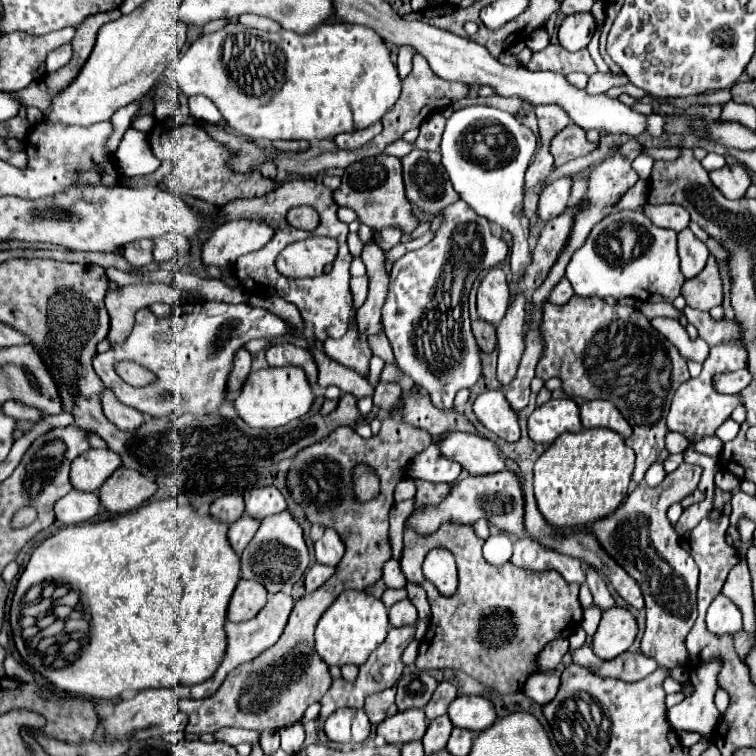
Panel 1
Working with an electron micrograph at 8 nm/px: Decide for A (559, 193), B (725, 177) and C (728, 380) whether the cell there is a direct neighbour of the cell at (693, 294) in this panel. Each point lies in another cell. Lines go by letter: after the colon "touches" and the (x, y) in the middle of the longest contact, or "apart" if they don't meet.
A: apart
B: apart
C: apart

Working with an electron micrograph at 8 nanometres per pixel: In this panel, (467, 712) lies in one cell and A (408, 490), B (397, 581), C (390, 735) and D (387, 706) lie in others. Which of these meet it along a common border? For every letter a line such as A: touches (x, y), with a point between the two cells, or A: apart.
A: apart
B: apart
C: apart
D: apart

